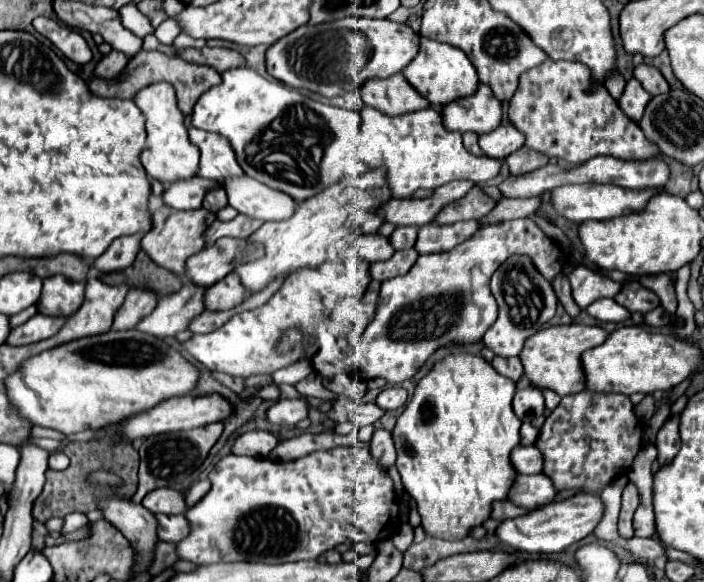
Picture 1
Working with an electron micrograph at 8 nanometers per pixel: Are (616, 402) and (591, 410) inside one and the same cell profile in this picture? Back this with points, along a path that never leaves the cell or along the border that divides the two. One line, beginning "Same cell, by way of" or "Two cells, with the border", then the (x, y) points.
Same cell, by way of (603, 404)

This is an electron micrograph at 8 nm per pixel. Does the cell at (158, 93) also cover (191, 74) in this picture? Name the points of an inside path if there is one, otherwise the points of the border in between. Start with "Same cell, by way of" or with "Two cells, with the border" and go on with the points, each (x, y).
Two cells, with the border (133, 100), (144, 87), (154, 83), (168, 82), (174, 86), (179, 108), (185, 116)

